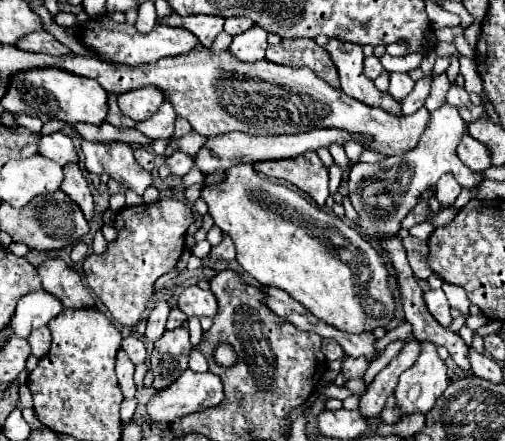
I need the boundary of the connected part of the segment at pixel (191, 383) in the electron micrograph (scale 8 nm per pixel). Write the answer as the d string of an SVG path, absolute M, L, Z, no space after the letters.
M187 368L169 388L155 392L147 404L147 416L157 422L173 422L203 408L215 408L223 398L223 384L215 374L197 374Z

